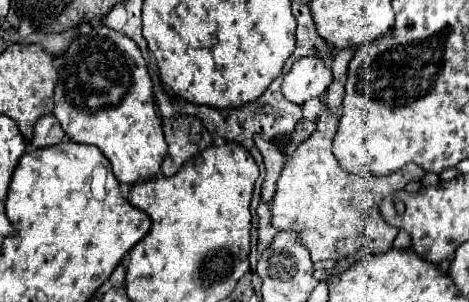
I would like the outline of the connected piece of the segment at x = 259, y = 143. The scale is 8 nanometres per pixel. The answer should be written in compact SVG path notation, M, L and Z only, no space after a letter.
M256 135L254 141L256 141L256 147L262 153L264 165L266 165L266 179L264 179L264 187L262 187L262 201L270 203L272 197L274 197L274 191L276 191L278 175L280 175L280 171L284 167L284 153L278 151L272 143L264 141L260 135Z

